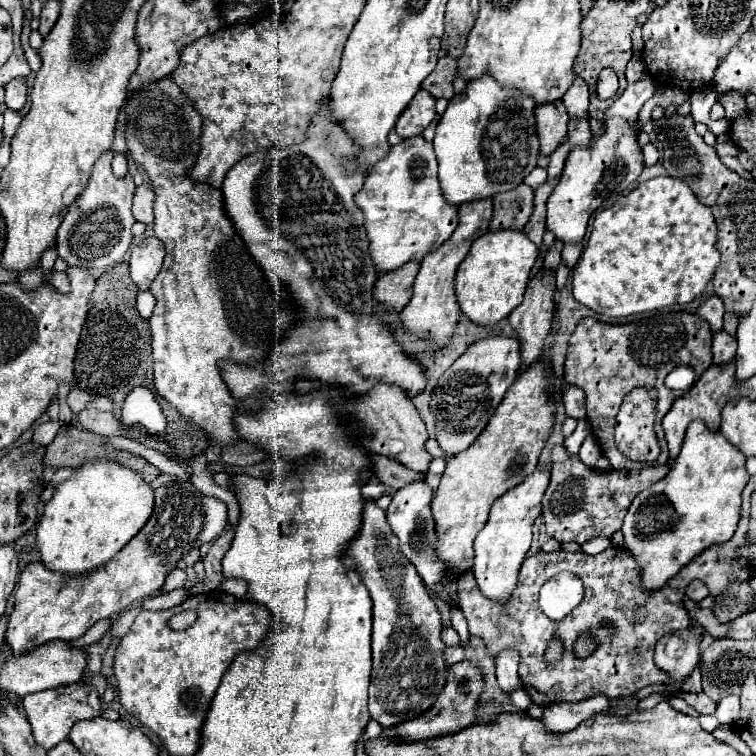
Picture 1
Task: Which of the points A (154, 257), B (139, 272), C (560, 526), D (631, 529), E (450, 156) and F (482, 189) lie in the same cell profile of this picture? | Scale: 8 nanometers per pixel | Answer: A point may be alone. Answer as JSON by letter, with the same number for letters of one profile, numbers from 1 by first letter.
{"A":1,"B":1,"C":2,"D":3,"E":4,"F":4}

